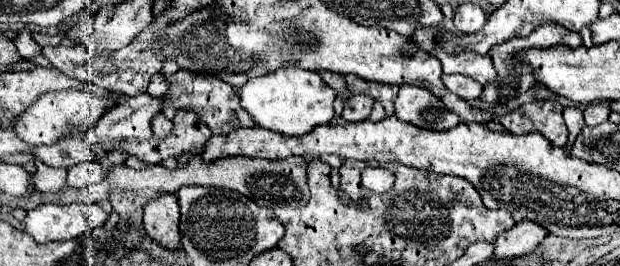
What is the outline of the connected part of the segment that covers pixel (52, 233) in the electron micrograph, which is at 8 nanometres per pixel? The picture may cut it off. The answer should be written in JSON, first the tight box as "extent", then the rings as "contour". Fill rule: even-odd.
{"extent":[25,203,107,243],"contour":[[[71,203],[71,205],[39,205],[25,215],[25,233],[37,243],[69,241],[89,229],[101,227],[107,213],[99,205]]]}

